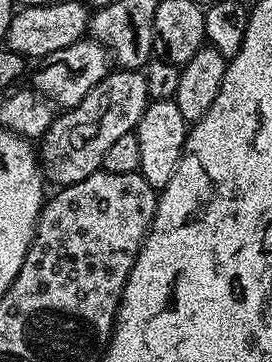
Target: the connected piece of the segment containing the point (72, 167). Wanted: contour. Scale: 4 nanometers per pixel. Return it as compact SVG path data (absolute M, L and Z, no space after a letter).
M113 70L78 106L61 111L53 120L46 134L38 141L38 159L42 171L56 186L82 182L90 174L104 167L106 150L122 134L135 132L136 124L142 118L150 103L148 83L140 70Z

